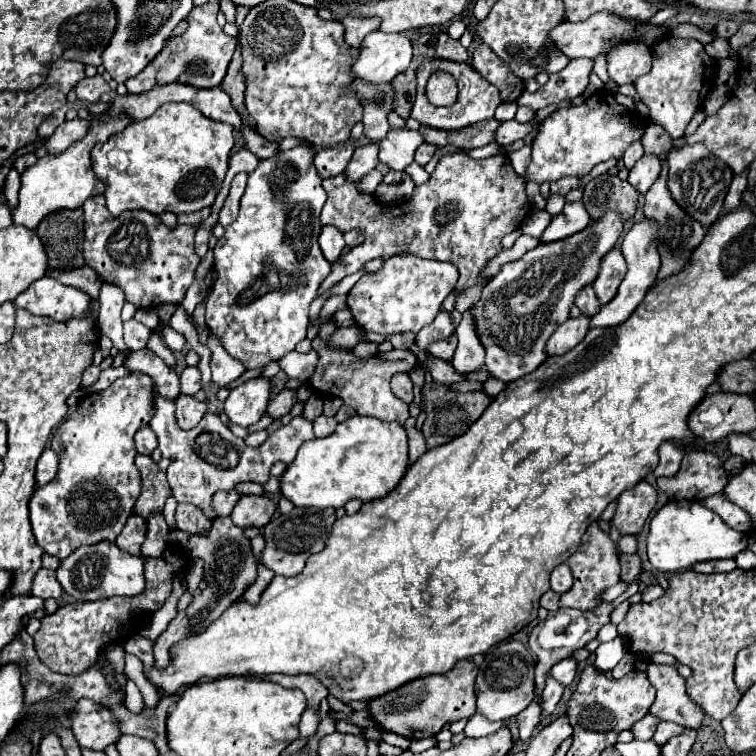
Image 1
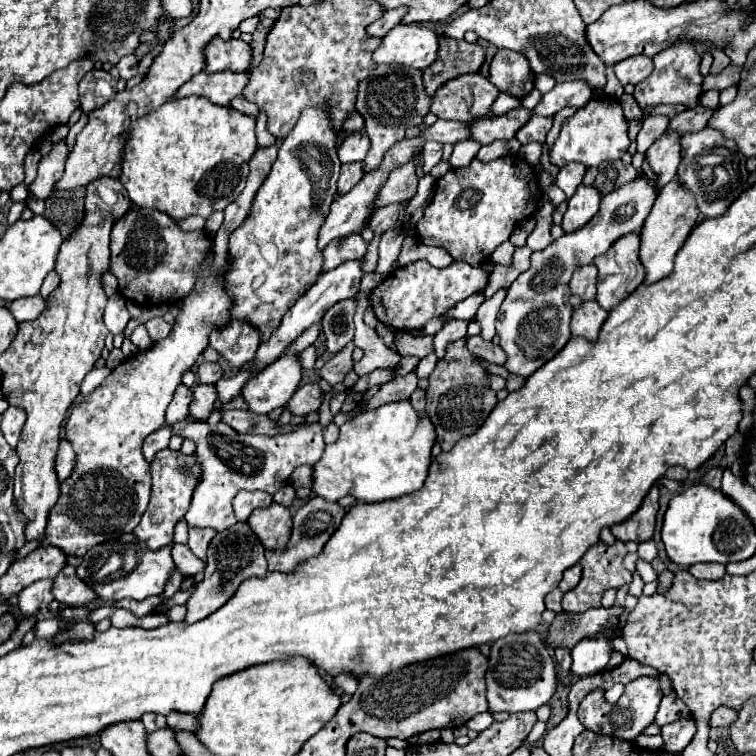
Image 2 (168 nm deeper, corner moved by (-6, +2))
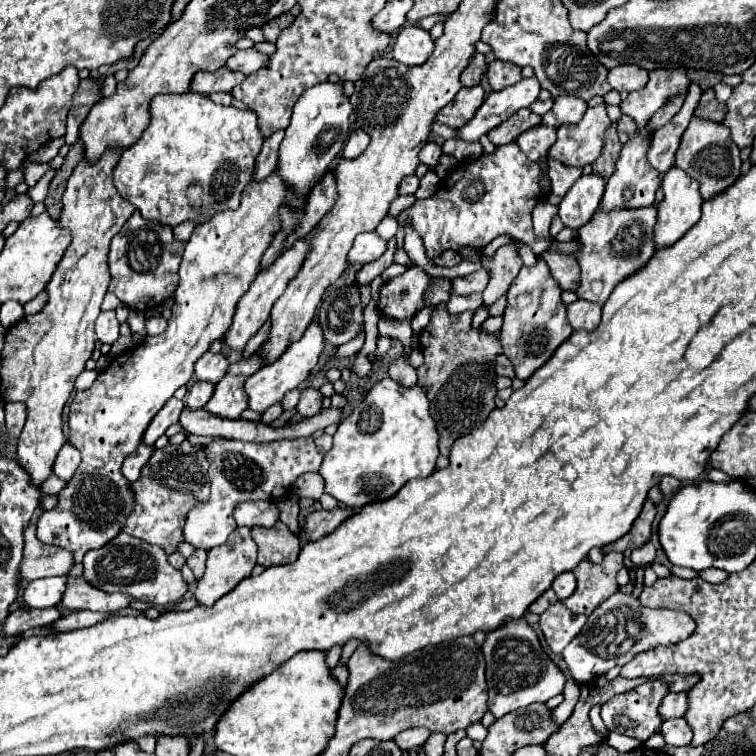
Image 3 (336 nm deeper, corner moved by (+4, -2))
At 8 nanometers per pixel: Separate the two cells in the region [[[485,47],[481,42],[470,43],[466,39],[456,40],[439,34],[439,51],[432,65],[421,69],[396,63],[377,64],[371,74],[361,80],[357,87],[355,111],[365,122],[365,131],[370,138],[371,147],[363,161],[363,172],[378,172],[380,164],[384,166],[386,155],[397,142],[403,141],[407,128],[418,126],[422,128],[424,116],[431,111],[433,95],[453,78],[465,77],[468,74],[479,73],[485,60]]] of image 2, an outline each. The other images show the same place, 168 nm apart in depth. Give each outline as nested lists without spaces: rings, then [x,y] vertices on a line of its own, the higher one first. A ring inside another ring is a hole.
[[[439,34],[439,51],[436,61],[423,70],[423,81],[428,95],[434,95],[440,87],[453,78],[479,73],[485,60],[485,47],[481,42],[470,43]]]
[[[382,63],[377,64],[376,69],[360,81],[356,97],[355,111],[364,118],[366,135],[371,142],[362,168],[367,176],[369,173],[378,172],[380,164],[384,166],[387,153],[397,142],[403,141],[407,128],[422,128],[424,116],[431,111],[433,95],[428,95],[425,90],[421,69],[396,63]]]

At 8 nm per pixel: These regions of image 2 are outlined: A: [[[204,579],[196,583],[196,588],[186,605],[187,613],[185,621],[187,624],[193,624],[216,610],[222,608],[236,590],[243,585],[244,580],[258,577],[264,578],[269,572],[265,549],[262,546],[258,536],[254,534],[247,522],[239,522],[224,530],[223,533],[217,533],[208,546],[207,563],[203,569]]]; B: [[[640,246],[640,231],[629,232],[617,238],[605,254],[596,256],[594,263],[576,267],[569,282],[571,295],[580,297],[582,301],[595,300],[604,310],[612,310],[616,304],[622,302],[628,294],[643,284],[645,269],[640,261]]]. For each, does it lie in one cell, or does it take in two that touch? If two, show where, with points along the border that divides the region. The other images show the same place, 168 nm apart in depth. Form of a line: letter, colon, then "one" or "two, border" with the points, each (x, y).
A: one
B: two, border (594, 263), (593, 265), (597, 269), (595, 299)

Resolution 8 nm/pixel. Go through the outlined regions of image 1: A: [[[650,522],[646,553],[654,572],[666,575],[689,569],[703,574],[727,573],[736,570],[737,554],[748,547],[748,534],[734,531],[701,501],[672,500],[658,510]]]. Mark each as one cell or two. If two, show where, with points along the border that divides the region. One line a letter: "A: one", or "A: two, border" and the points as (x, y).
A: two, border (734, 559), (732, 557), (705, 559), (697, 562), (693, 568)

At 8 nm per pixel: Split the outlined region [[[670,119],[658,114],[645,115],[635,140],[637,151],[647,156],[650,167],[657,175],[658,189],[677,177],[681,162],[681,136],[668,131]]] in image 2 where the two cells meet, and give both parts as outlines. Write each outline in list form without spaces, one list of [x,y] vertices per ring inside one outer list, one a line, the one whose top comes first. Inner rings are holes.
[[[645,115],[643,118],[642,129],[638,132],[636,142],[637,151],[645,154],[649,146],[660,138],[660,135],[668,131],[669,122],[671,118],[664,115]]]
[[[666,131],[645,153],[650,167],[657,175],[658,189],[662,189],[667,182],[677,177],[677,169],[681,162],[680,140],[681,136],[677,132]]]

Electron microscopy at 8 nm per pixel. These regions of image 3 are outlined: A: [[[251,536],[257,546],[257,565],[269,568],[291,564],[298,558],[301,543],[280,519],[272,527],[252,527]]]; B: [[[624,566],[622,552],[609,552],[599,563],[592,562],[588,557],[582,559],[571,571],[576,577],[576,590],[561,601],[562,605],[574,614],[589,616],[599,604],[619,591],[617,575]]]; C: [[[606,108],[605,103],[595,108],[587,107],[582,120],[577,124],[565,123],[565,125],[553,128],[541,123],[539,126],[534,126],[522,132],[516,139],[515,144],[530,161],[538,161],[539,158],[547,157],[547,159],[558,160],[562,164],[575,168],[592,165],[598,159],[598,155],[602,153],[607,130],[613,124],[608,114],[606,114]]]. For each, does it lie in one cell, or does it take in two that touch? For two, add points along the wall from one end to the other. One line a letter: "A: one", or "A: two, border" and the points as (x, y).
A: one
B: one
C: two, border (555, 128), (556, 138), (548, 149), (547, 156)

